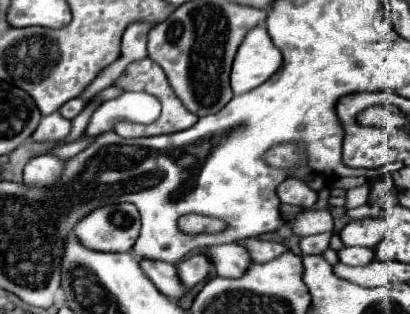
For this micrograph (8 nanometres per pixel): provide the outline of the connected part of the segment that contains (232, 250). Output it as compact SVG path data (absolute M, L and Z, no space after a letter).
M241 244L209 246L207 256L211 256L215 264L215 274L223 278L241 278L253 264L249 250L243 248Z

